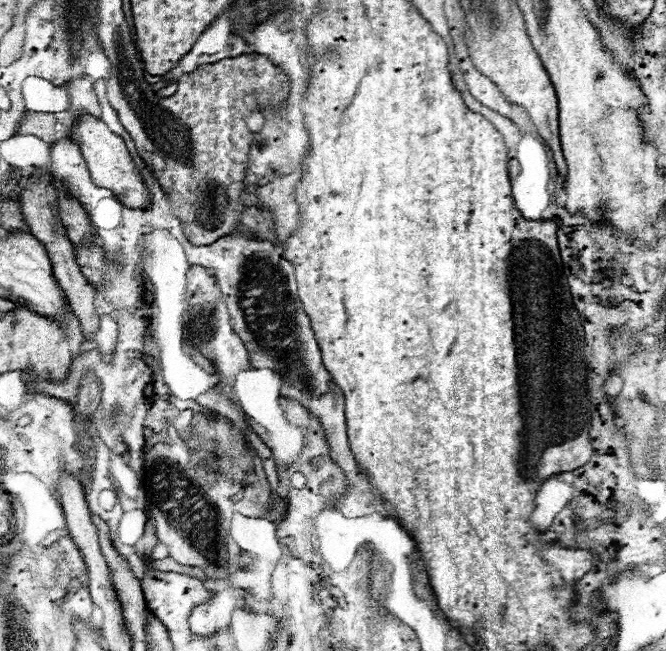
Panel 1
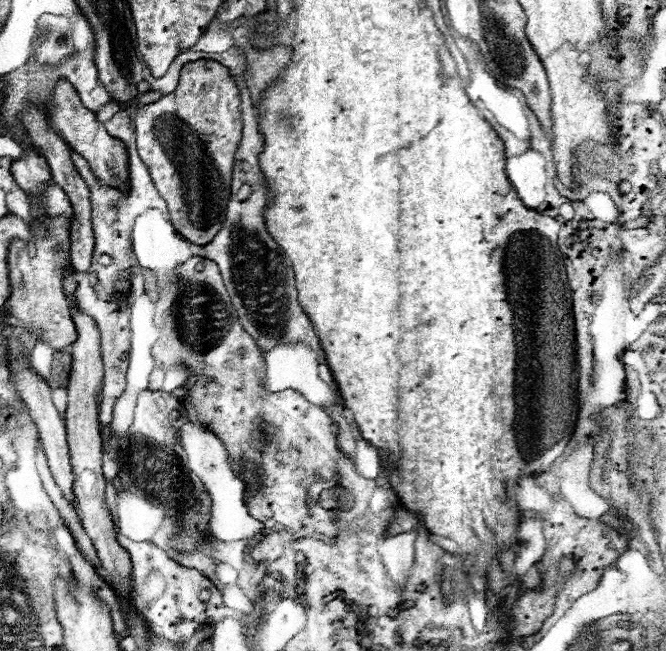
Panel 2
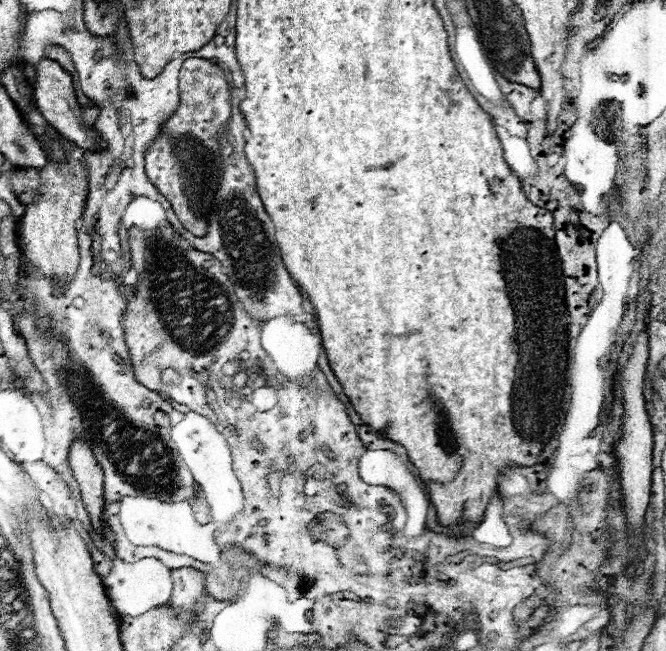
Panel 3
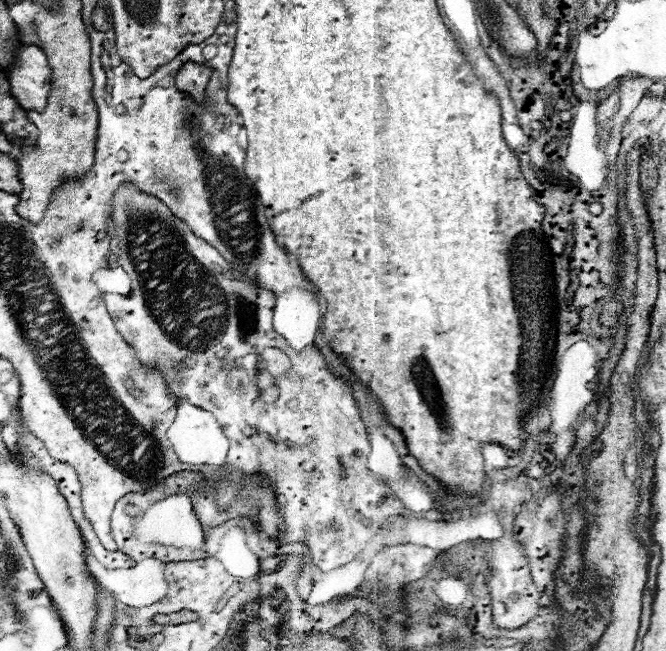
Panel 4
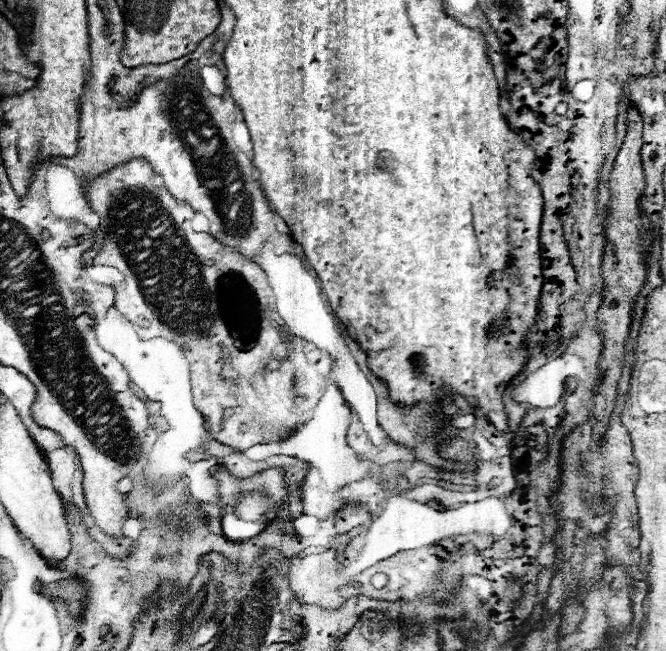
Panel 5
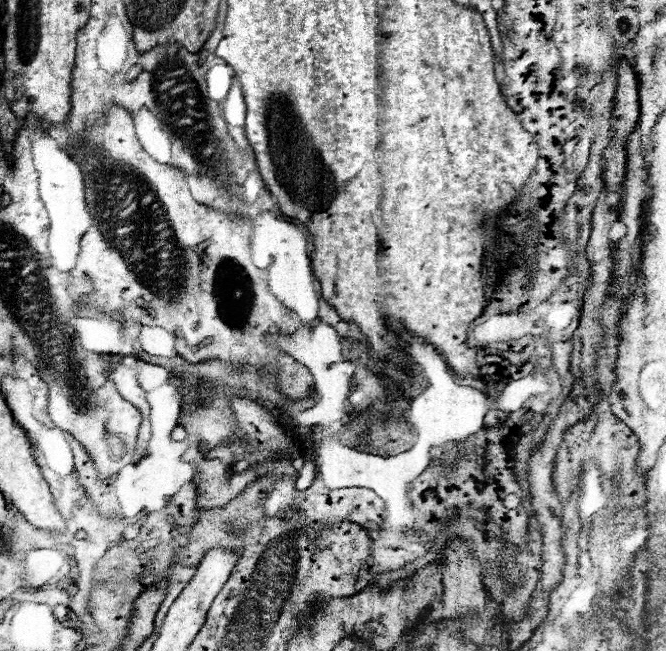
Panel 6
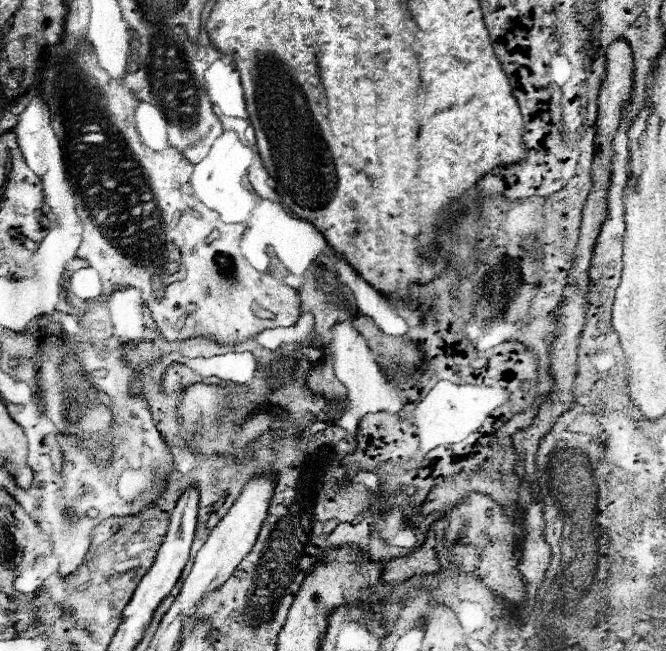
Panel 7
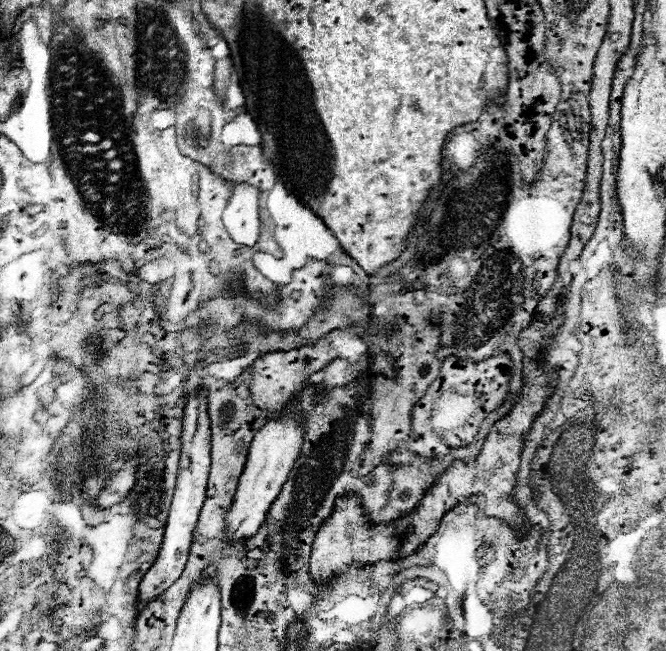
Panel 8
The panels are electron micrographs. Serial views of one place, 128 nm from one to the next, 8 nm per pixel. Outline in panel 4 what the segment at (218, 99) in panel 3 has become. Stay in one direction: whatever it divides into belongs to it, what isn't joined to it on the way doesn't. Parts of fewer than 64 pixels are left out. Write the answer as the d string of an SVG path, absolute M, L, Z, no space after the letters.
M186 62L178 74L176 74L176 88L180 92L188 92L198 104L206 104L206 86L210 82L212 68L198 64L198 62Z

